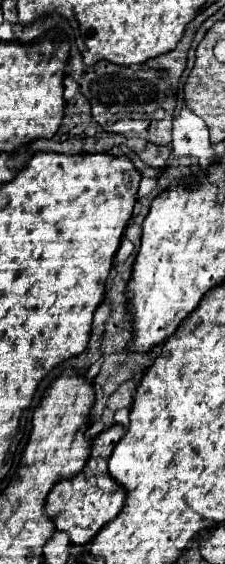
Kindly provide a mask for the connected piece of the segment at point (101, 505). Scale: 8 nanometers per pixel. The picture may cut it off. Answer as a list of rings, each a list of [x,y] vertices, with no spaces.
[[[115,424],[109,430],[95,436],[93,444],[91,444],[91,456],[89,456],[85,468],[75,478],[59,482],[47,496],[47,514],[53,518],[57,530],[63,530],[69,534],[73,544],[91,542],[95,538],[95,534],[107,522],[111,522],[125,504],[125,496],[127,496],[125,488],[119,486],[113,480],[113,476],[109,476],[109,470],[107,470],[109,456],[123,434],[125,434],[125,428],[121,424]]]

